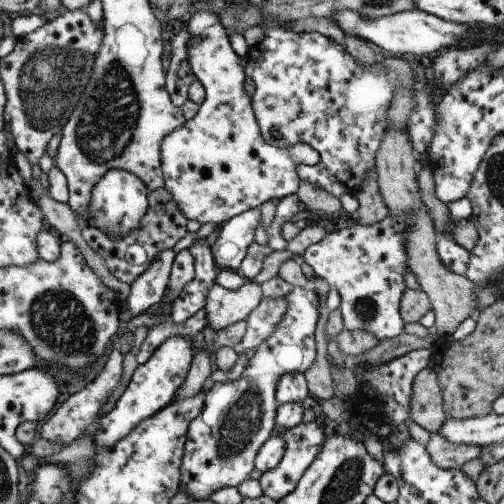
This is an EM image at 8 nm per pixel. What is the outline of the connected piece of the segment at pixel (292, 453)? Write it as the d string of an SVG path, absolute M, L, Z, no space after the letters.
M310 421L286 429L281 436L285 442L284 456L281 458L278 466L262 473L259 479L264 495L278 502L281 498L293 492L300 478L303 477L303 474L323 449L323 444L327 439L323 428L324 426L322 424L318 424L316 421Z

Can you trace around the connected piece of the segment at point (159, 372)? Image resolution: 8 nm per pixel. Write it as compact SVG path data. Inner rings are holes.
M172 337L164 341L150 360L140 365L132 375L125 393L118 399L115 407L102 416L95 432L95 446L111 449L118 441L128 436L142 421L162 410L173 402L173 396L187 377L193 361L193 346L182 337Z

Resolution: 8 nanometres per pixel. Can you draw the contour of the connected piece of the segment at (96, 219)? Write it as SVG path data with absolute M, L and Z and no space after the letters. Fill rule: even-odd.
M124 169L109 170L93 188L88 207L90 224L104 234L114 233L124 238L131 230L138 228L148 208L148 193L148 187L135 174Z

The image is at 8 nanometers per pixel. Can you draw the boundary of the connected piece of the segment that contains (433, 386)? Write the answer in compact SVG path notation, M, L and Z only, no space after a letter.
M426 367L418 372L412 384L411 420L432 434L440 430L447 418L437 374Z

